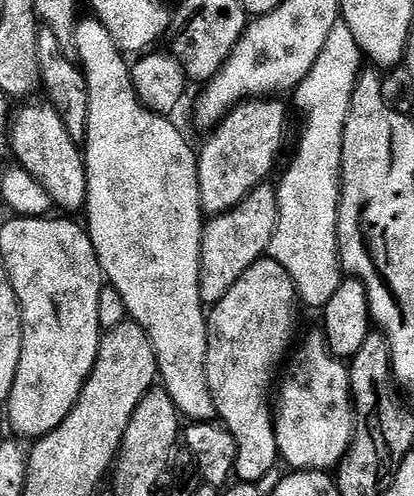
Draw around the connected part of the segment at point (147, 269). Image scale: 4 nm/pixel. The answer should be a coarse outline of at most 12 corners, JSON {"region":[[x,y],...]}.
{"region":[[96,18],[84,215],[189,422],[217,407],[195,148]]}

